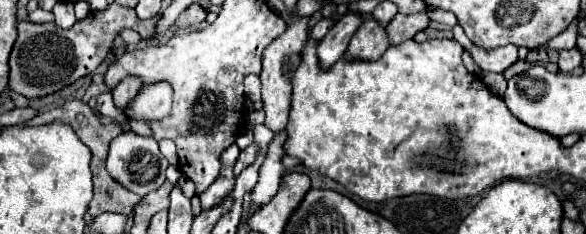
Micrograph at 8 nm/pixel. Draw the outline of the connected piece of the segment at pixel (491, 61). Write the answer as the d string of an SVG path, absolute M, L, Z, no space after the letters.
M459 24L453 28L453 34L455 34L455 40L473 56L475 64L485 72L495 72L495 74L505 72L511 64L515 64L519 60L517 46L509 44L509 46L499 46L493 50L481 50L473 42L469 42L469 38L465 36L465 32L461 30Z

